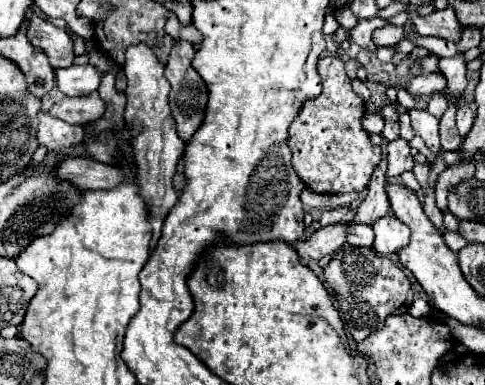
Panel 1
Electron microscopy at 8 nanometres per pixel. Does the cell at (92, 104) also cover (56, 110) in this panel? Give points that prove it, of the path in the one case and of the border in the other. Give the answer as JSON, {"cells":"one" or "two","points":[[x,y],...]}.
{"cells":"one","points":[[61,109]]}

